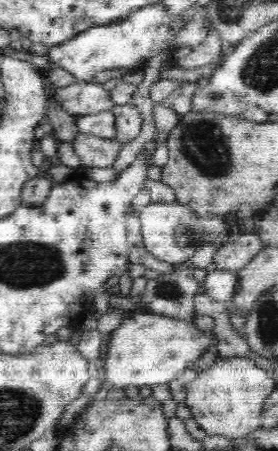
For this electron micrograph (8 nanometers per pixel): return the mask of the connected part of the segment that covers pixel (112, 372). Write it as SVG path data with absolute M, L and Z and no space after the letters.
M136 310L130 318L124 319L118 330L110 334L108 358L102 365L103 391L109 388L126 388L136 385L160 385L170 383L185 371L196 368L196 362L206 354L211 346L220 344L216 328L205 333L198 329L198 319L191 320L156 314L150 310Z

